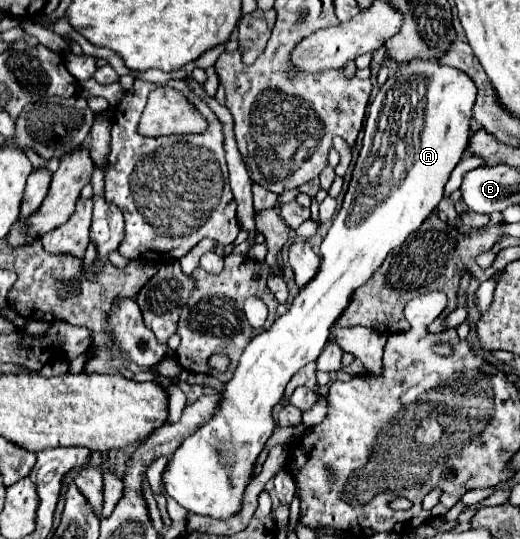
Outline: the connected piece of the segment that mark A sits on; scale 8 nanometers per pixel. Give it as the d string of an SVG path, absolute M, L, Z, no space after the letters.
M414 59L412 63L398 65L396 73L390 75L388 81L378 89L368 111L364 145L356 161L342 209L320 245L320 271L304 289L300 289L292 307L282 317L278 317L268 331L256 335L252 343L248 343L238 367L234 369L234 377L220 391L214 417L176 449L166 471L162 473L168 495L190 513L222 521L240 513L242 495L254 475L256 459L276 427L272 411L280 403L288 381L298 369L320 357L328 343L328 329L348 307L352 293L364 285L380 267L384 257L396 245L402 245L406 237L416 231L422 221L438 207L444 195L444 185L468 145L474 101L476 85L466 73L428 59Z

